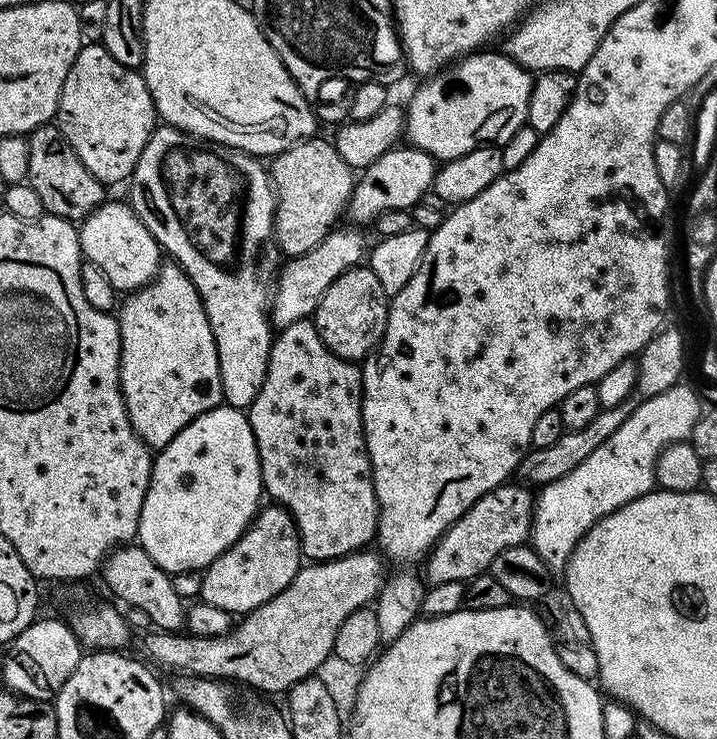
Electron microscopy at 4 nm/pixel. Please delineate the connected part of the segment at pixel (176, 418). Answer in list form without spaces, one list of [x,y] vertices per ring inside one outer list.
[[[164,262],[143,288],[123,297],[118,319],[120,389],[128,417],[149,448],[165,448],[194,418],[221,407],[224,399],[218,350],[204,304],[179,264]]]

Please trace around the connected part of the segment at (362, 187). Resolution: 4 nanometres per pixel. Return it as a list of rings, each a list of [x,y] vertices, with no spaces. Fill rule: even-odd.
[[[411,146],[391,148],[378,162],[363,169],[352,185],[352,199],[348,202],[346,216],[353,225],[371,225],[386,210],[410,209],[432,187],[438,164],[430,154]]]

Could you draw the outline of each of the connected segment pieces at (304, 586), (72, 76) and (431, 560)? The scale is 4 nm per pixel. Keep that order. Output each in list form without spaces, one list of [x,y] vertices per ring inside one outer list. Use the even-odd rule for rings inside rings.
[[[376,550],[351,552],[349,556],[339,556],[337,560],[305,563],[281,593],[270,598],[264,605],[258,606],[253,612],[249,612],[222,635],[194,636],[152,630],[144,640],[145,654],[143,655],[157,669],[169,668],[172,674],[211,676],[223,678],[225,681],[241,680],[242,683],[253,684],[264,692],[287,693],[288,689],[293,688],[298,682],[302,682],[308,676],[315,676],[321,671],[319,668],[327,662],[328,656],[330,660],[333,655],[332,647],[334,638],[338,638],[338,626],[342,626],[342,622],[346,622],[346,618],[350,618],[350,614],[354,614],[359,608],[369,607],[379,596],[380,589],[386,583],[383,563],[385,564],[385,561],[381,553]]]
[[[99,43],[83,45],[74,58],[74,66],[62,82],[54,123],[82,166],[101,184],[111,186],[123,185],[131,177],[146,142],[158,127],[158,117],[143,75],[135,68],[122,66]]]
[[[509,482],[499,484],[490,494],[482,494],[458,522],[454,522],[444,532],[442,538],[432,548],[426,557],[426,563],[423,565],[423,575],[426,577],[429,585],[444,582],[467,582],[473,580],[476,576],[483,576],[491,569],[494,558],[502,554],[502,550],[510,550],[510,546],[518,546],[525,543],[532,534],[532,510],[534,507],[533,493],[528,493],[529,489],[520,482]]]

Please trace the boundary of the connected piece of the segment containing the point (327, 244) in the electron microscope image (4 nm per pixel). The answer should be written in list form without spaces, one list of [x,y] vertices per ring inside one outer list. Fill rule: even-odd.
[[[347,226],[337,227],[329,232],[326,239],[318,246],[314,246],[314,250],[310,250],[301,256],[293,256],[287,261],[288,265],[280,272],[280,285],[276,288],[276,301],[270,304],[270,319],[277,329],[290,326],[299,320],[307,320],[315,313],[318,302],[322,298],[322,294],[326,294],[326,290],[334,283],[346,270],[357,267],[365,259],[366,244],[364,248],[363,231],[357,230],[355,227]]]

